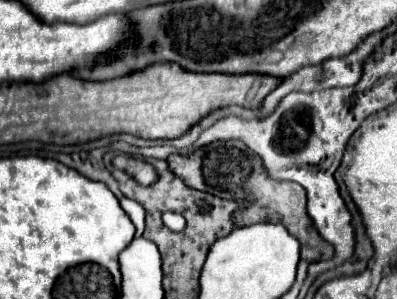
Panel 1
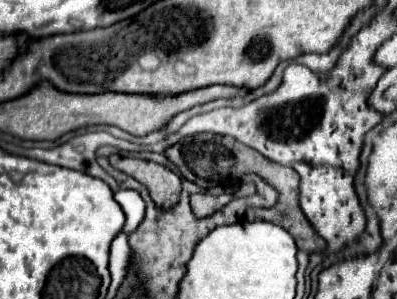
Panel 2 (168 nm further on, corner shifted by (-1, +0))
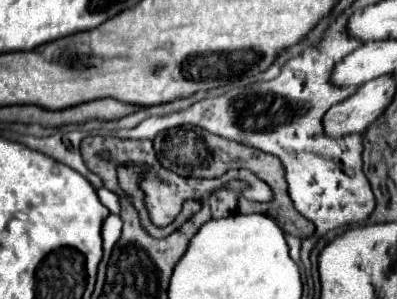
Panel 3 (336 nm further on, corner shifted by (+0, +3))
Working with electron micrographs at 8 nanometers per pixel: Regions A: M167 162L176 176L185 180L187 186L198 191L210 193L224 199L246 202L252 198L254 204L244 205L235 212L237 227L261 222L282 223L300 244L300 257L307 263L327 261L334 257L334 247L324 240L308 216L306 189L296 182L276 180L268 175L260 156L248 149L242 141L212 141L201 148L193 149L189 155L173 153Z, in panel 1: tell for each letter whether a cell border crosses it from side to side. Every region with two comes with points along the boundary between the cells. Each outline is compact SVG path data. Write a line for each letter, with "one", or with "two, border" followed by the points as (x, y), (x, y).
A: one

